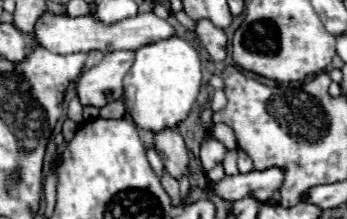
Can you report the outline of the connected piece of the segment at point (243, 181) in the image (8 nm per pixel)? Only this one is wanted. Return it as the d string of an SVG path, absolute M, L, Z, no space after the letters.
M270 167L264 171L250 171L246 175L234 175L234 177L224 177L220 183L214 185L216 195L236 201L242 199L244 195L256 195L262 203L272 201L274 193L282 187L284 181L284 171L280 167Z

